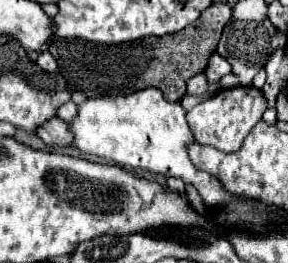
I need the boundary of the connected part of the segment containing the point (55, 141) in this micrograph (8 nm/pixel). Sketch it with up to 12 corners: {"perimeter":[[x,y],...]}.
{"perimeter":[[60,117],[44,123],[38,137],[58,149],[72,147],[72,131]]}

